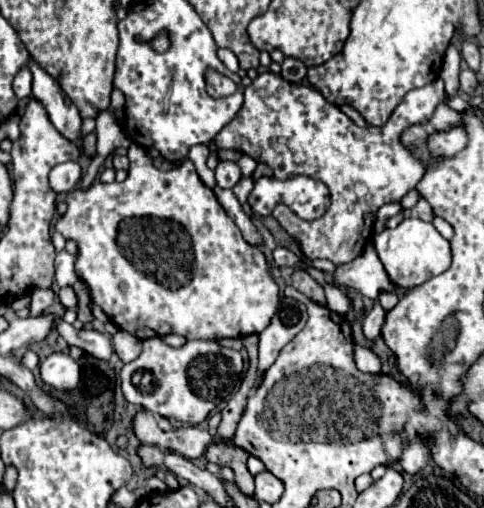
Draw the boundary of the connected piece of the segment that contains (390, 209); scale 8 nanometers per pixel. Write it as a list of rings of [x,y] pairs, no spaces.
[[[385,204],[377,211],[377,218],[375,218],[374,234],[378,234],[385,229],[387,218],[403,212],[403,208],[399,204]]]

